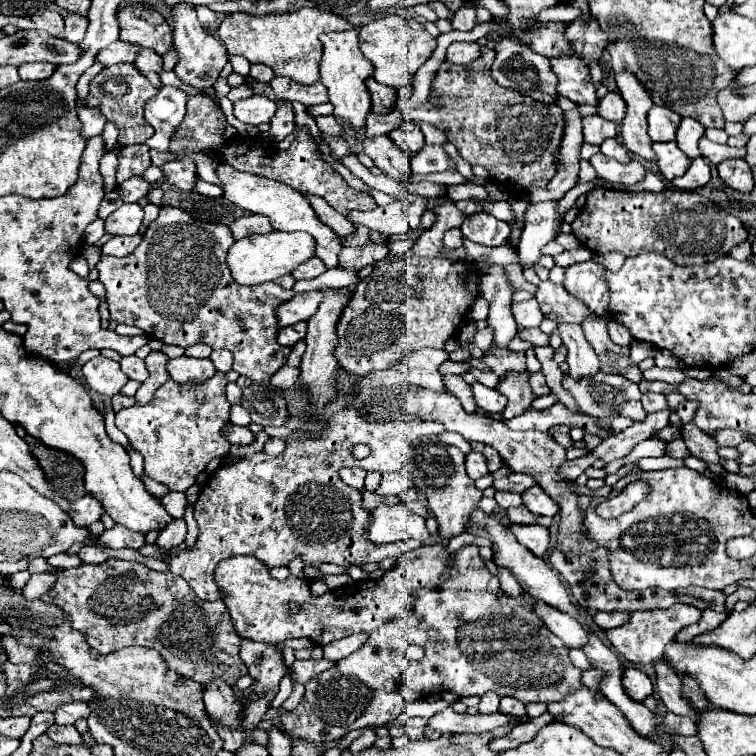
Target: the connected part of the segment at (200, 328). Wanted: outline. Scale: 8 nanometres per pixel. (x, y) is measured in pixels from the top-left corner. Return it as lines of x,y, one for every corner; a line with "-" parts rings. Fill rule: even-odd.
161,208
159,216
147,232
143,234
141,244
125,258
101,256
97,262
99,282
107,290
107,304
113,320
119,324
129,324
141,328
149,338
161,340
163,344
175,344
181,348
189,348
197,342
207,344
209,348
227,348
233,352
233,370
241,376
247,376
253,382
269,380
287,360
291,348
281,346
277,338
277,318
275,308
293,296
293,290
283,290
275,282
257,284
257,286
241,286
237,284
229,268
225,264
225,256
229,246
233,244
231,230
223,224
199,222
191,214
179,208

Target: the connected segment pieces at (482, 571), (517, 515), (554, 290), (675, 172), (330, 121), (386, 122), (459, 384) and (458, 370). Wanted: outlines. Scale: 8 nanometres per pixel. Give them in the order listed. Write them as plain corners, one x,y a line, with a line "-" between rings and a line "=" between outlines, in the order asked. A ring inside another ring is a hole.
443,544
421,546
399,556
395,566
397,568
385,572
379,580
365,580
361,584
355,582
339,590
329,590
317,598
311,596
305,580
295,576
289,576
283,582
273,580
265,564
253,556
233,556
217,566
215,582
223,592
223,602
229,608
235,630
241,638
277,644
311,634
309,638
315,644
329,644
335,638
349,634
364,632
369,635
361,650
335,662
329,672
319,676
319,680
313,678
305,684
305,694
299,706
281,714
281,726
287,736
315,744
341,740
341,736
351,730
371,724
389,724
407,708
405,704
439,692
455,692
457,696
483,696
485,692
495,692
497,696
513,696
523,704
549,704
563,700
569,692
573,692
573,688
583,686
583,672
567,656
567,646
561,644
561,640
553,636
553,632
549,632
549,628
545,628
541,618
533,612
535,600
527,592
517,598
507,596
499,588
499,580
485,568
477,546
465,546
451,556
445,554
-
449,558
455,560
453,568
447,568
-
443,574
449,574
449,580
443,580
-
289,602
299,602
303,608
297,614
291,614
287,608
=
517,506
517,508
509,508
507,510
507,518
515,524
541,524
545,528
551,526
551,518
545,518
545,516
535,516
531,514
525,506
=
545,280
539,284
535,298
539,300
541,310
545,314
549,312
557,314
557,320
559,320
557,324
569,322
569,324
581,326
581,320
585,320
585,316
595,316
589,308
585,308
585,304
575,300
561,284
553,284
551,280
=
659,142
653,144
653,150
657,154
657,164
661,168
661,174
667,180
673,180
677,176
683,176
683,172
689,168
691,158
685,156
675,142
=
319,116
319,118
315,118
315,120
317,120
317,126
319,126
319,130
321,130
323,134
329,134
329,136
333,136
333,138
341,136
343,126
335,120
335,116
=
399,108
391,110
389,114
375,114
369,112
367,114
367,122
365,122
365,130
369,138
377,138
377,136
387,136
393,128
397,128
403,122
403,112
=
445,376
443,382
445,382
445,388
447,388
449,392
453,392
453,394
461,400
465,412
469,412
469,414
477,412
477,404
475,404
475,400
473,400
471,386
469,386
461,376
=
445,360
445,364
441,364
439,372
445,374
463,374
469,370
471,366
467,362
453,362
453,360

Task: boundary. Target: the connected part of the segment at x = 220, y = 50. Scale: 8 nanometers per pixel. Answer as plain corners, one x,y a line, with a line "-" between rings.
177,4
173,6
173,16
175,16
175,28
173,28
173,44
179,52
179,64
175,66
175,74
183,84
189,84
197,90
207,90
213,88
215,80
219,78
223,66
227,64
227,50
221,44
221,40
213,38
213,34
205,32
205,28
199,24
195,8
189,4

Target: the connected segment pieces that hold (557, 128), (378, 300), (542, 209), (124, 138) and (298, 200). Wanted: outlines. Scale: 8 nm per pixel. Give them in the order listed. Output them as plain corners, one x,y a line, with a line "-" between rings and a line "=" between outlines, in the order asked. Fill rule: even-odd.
481,48
481,56
471,64
463,66
445,60
433,80
433,88
441,92
443,108
431,110
425,106
411,110
407,116
443,130
463,160
471,166
483,166
495,184
519,194
531,186
547,186
553,178
553,152
563,138
563,114
541,112
541,104
533,106
533,98
499,86
489,72
495,57
494,50
=
445,194
437,196
435,204
437,208
433,212
437,214
437,222
433,228
425,230
423,236
415,242
413,256
401,262
389,262
389,260
379,262
377,268
371,272
371,276
359,282
357,290
353,292
351,304
343,310
337,322
339,346
335,350
335,358
339,366
351,376
359,378
359,376
367,376
369,372
393,368
409,352
421,350
425,346
443,348
443,344
455,336
455,328
465,320
473,300
479,296
479,276
475,268
469,262
453,262
441,254
443,232
447,232
451,226
459,226
465,214
457,210
455,202
449,200
=
539,202
529,204
525,212
525,230
521,234
521,242
517,246
521,264
535,266
541,258
541,248
555,240
555,228
559,224
559,218
555,214
557,202
=
117,64
113,68
103,68
91,82
89,82
89,94
85,96
85,106
91,106
91,108
99,108
103,112
103,116
107,118
107,122
113,122
117,128
119,128
119,138
117,142
121,146
127,146
127,144
141,144
141,142
147,142
147,138
153,136
153,128
147,124
145,116
143,116
143,108
145,108
145,102
157,94
157,88
145,78
139,74
139,70
133,66
133,64
-
109,78
115,78
117,82
125,82
127,84
127,92
123,96
107,96
103,92
103,82
109,80
=
219,164
217,176
225,184
225,198
229,198
233,204
237,204
239,208
243,208
243,210
247,210
251,214
267,216
275,230
283,230
283,232
297,232
299,230
299,232
311,234
317,240
315,256
323,260
325,268
337,268
339,266
337,256
339,256
339,252
343,248
339,236
317,218
317,214
311,208
309,200
301,192
297,192
297,190
293,190
287,184
281,184
277,180
267,180
267,178
257,176
257,174
239,172
239,170
235,170
231,166
225,166
225,164

